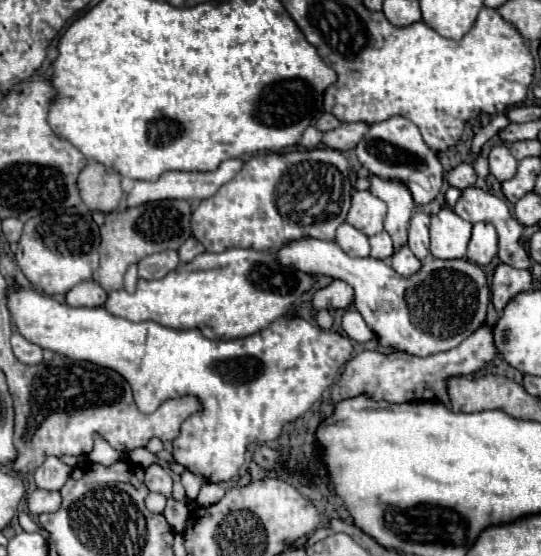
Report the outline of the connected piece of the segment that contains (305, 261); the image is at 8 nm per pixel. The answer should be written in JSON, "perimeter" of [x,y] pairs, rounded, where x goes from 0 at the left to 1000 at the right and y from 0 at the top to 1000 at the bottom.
{"perimeter":[[[555,428],[536,432],[510,453],[510,464],[521,478],[540,478],[566,493],[599,493],[610,500],[628,500],[654,518],[654,550],[695,601],[702,622],[721,629],[743,629],[765,640],[795,640],[806,633],[832,629],[847,622],[858,608],[876,601],[898,576],[898,558],[906,543],[906,518],[891,482],[869,468],[795,468],[784,471],[780,482],[762,496],[736,496],[710,468],[695,464],[647,464],[632,453],[617,435]]]}

